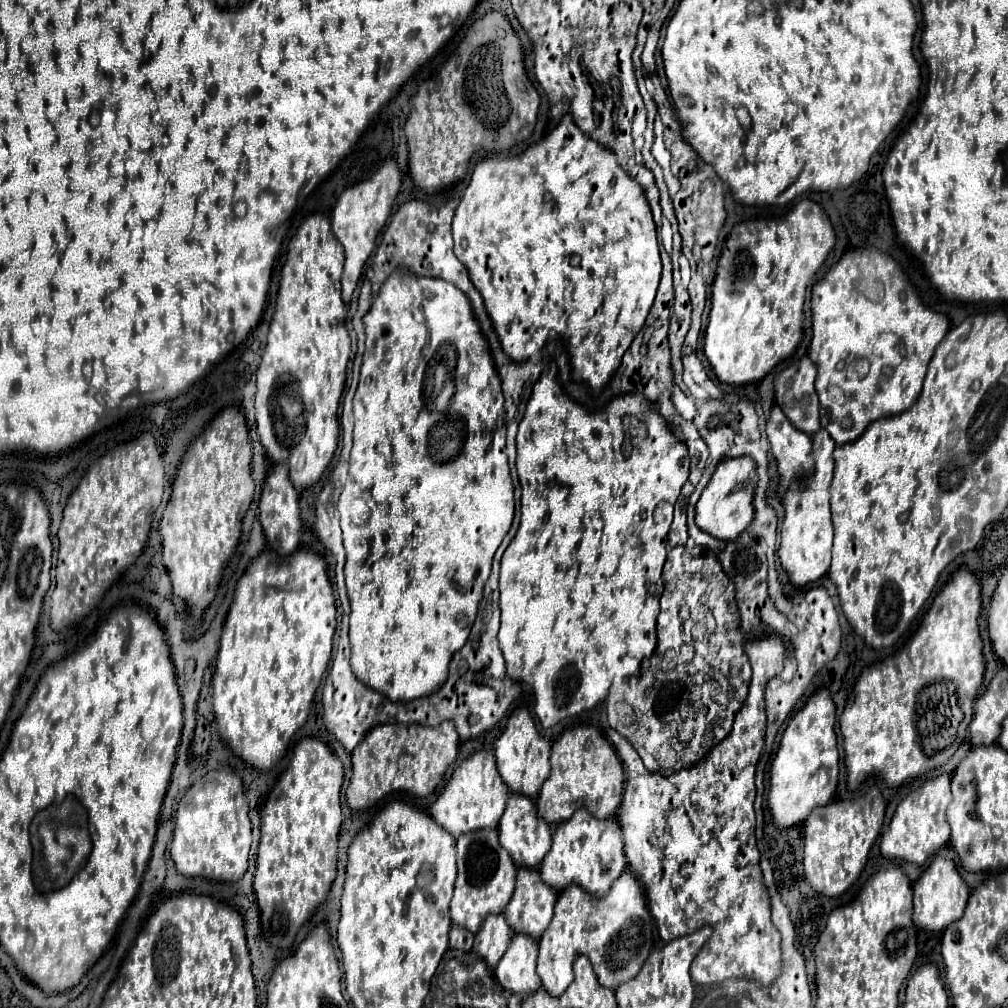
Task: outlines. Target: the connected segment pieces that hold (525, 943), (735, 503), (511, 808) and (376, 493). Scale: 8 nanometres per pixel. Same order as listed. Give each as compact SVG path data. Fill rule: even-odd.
M514 935L508 951L494 969L496 981L506 991L520 997L536 993L542 987L540 977L536 975L536 957L538 957L536 941L520 939L520 935Z
M734 457L734 459L724 459L718 463L714 475L710 477L708 485L704 487L698 503L696 503L696 525L714 535L716 539L734 539L752 523L754 515L754 505L752 505L752 495L754 487L758 483L756 475L756 463L750 457Z
M510 795L506 811L504 811L500 825L498 825L498 833L500 833L500 845L508 851L508 855L512 857L516 867L528 867L528 869L538 867L552 845L550 825L544 823L544 819L540 819L536 815L534 801L524 799L524 795Z
M396 271L382 285L382 291L374 295L372 311L364 317L366 327L366 351L360 371L360 383L354 395L354 447L350 453L350 471L346 487L340 495L338 509L342 515L342 535L346 549L346 587L350 599L350 647L352 647L352 671L368 687L386 695L390 701L414 701L436 693L448 679L448 667L452 655L466 643L472 623L478 613L478 603L482 599L484 583L490 575L492 557L508 533L514 519L514 485L508 469L506 457L506 429L504 429L504 397L500 391L500 377L496 373L494 361L486 339L480 335L472 311L468 311L468 299L452 283L444 279L414 279L408 273ZM448 381L448 401L440 407L440 393Z

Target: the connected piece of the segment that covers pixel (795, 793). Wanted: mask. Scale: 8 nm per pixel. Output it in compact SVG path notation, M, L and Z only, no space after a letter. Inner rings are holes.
M828 689L812 695L788 723L778 753L772 761L768 793L768 809L780 829L802 825L816 807L832 801L838 783L838 747L834 723L836 709Z

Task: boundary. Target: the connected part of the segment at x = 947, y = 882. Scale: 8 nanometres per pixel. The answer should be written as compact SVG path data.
M936 857L932 861L932 865L920 875L920 879L914 885L914 915L912 915L912 919L918 929L944 931L948 925L952 925L954 921L960 919L960 915L964 913L964 907L968 903L968 897L970 897L970 889L962 881L960 873L956 871L954 861Z

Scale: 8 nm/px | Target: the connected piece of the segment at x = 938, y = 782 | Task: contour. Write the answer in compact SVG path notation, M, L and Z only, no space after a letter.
M950 775L932 777L920 789L910 791L896 807L890 827L882 833L882 839L880 839L882 857L904 859L908 863L922 867L950 839L950 831L946 823L948 799L950 799Z

